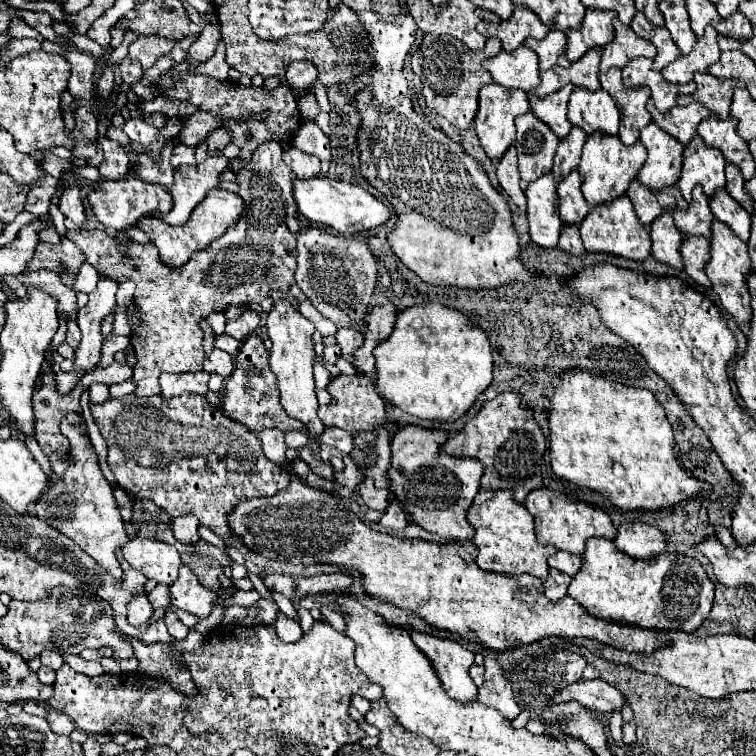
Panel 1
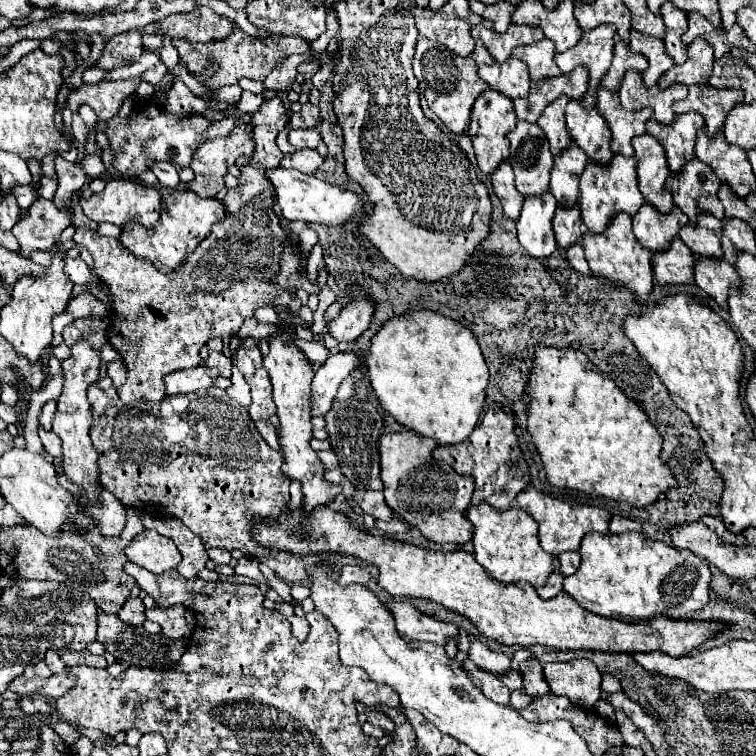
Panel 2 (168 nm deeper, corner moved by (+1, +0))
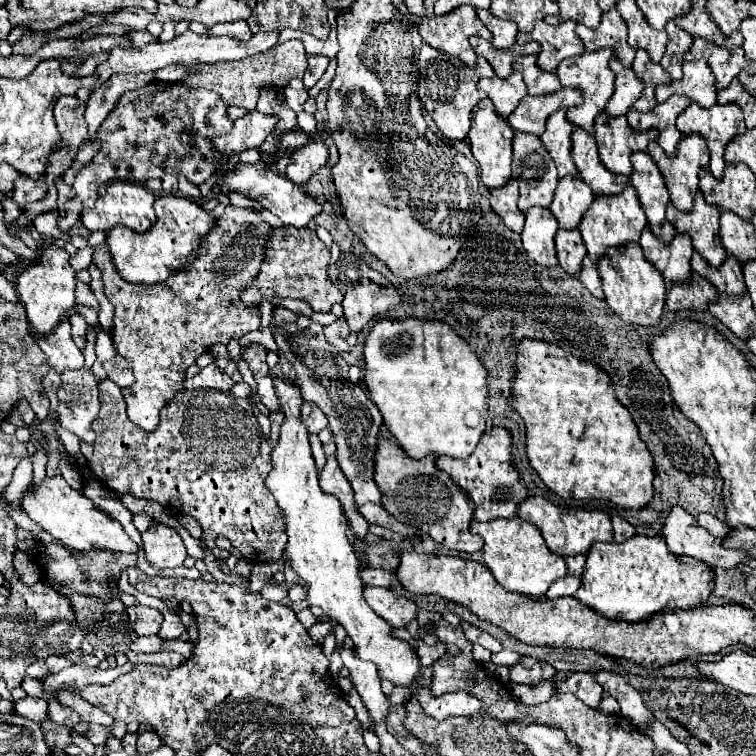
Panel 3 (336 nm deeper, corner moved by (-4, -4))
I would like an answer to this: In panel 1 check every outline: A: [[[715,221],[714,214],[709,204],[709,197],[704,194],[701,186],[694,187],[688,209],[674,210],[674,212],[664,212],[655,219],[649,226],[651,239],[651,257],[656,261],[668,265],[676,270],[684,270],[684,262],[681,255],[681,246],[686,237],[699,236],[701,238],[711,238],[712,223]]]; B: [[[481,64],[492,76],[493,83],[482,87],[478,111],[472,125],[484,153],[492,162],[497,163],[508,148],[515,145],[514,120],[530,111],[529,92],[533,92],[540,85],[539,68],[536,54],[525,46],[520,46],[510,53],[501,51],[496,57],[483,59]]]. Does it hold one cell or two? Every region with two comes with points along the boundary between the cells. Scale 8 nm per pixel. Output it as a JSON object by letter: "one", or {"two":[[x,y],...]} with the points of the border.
{"A":{"two":[[671,213],[675,227],[685,237]]},"B":{"two":[[493,83],[496,82],[509,89],[524,90],[528,94]]}}

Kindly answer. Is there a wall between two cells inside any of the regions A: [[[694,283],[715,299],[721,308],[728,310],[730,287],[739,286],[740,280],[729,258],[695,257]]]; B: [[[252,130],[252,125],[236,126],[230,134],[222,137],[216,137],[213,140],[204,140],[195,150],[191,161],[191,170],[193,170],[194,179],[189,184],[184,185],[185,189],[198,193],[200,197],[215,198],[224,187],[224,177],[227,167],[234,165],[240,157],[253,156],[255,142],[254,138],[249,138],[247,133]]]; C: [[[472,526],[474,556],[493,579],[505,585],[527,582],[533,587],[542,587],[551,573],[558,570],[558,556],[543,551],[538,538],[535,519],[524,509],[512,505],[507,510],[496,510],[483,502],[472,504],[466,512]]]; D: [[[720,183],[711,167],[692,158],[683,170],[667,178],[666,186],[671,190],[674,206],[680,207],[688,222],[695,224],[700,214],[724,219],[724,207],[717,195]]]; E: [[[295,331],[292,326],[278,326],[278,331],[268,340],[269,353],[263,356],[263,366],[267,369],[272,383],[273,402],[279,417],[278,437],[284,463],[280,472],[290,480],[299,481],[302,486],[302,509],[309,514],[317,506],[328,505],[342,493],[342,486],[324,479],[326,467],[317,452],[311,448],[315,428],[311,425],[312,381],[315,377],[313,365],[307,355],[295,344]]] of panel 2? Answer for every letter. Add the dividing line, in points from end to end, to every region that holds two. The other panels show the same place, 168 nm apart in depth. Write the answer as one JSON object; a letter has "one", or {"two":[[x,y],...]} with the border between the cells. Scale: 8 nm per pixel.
{"A":"one","B":"one","C":"one","D":"one","E":"one"}

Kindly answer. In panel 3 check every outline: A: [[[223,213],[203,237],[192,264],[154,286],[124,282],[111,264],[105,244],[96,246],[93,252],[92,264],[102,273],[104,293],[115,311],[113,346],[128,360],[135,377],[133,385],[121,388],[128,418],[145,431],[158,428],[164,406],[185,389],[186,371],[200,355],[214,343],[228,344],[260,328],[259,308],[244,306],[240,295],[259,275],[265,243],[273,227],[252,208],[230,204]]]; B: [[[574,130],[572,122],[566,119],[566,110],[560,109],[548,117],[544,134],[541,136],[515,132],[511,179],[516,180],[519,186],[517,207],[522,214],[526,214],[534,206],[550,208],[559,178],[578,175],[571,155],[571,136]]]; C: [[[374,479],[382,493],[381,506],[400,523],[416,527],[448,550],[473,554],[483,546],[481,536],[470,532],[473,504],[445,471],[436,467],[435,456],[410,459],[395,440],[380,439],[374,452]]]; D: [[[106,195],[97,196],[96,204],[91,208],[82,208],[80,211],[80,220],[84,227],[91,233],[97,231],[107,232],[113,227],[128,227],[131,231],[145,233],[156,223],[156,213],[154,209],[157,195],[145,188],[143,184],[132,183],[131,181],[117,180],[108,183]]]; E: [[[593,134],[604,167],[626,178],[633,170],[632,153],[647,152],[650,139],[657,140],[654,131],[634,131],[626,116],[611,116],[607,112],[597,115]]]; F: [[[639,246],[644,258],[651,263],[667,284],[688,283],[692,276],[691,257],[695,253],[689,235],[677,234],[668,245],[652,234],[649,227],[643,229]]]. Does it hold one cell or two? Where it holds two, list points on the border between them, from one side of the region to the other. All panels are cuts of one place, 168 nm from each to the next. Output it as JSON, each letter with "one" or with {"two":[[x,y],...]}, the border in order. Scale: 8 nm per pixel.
{"A":"one","B":{"two":[[539,136],[538,138],[555,164],[559,177]]},"C":"one","D":"one","E":"one","F":"one"}

